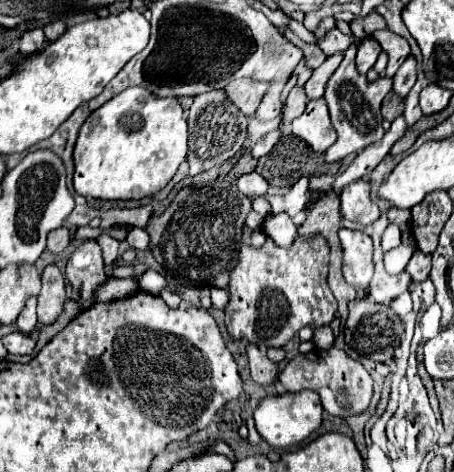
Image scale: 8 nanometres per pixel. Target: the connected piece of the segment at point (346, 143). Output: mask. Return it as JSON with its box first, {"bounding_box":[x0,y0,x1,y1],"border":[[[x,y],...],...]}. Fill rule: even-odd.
{"bounding_box":[323,46,393,160],"border":[[[357,46],[347,48],[347,52],[343,54],[343,62],[333,72],[333,76],[327,80],[325,96],[323,96],[327,100],[327,104],[329,104],[331,122],[333,122],[335,130],[337,130],[337,134],[339,134],[339,140],[325,152],[325,156],[337,158],[337,160],[343,160],[347,154],[361,152],[369,144],[381,140],[381,136],[385,134],[383,126],[381,126],[383,118],[381,118],[379,106],[381,106],[383,98],[389,94],[389,90],[393,86],[393,80],[387,78],[387,76],[381,76],[377,82],[369,84],[367,78],[363,74],[359,74],[357,68],[355,68],[355,54],[357,54]],[[359,130],[365,130],[367,134],[363,134]]]}

